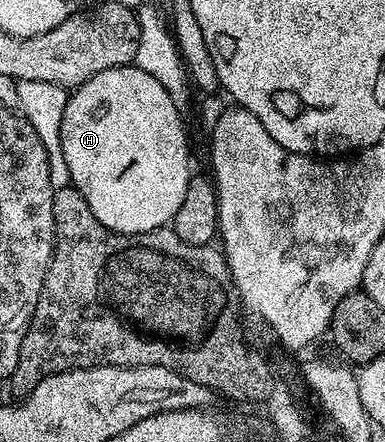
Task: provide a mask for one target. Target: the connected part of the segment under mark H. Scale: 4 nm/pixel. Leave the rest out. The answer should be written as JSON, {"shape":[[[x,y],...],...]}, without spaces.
{"shape":[[[127,66],[125,68],[109,68],[84,82],[79,88],[69,93],[66,105],[64,106],[64,118],[60,122],[60,142],[64,150],[64,162],[68,162],[68,174],[70,183],[76,191],[88,202],[92,214],[104,222],[104,226],[113,232],[122,232],[126,236],[151,232],[157,228],[169,225],[174,219],[176,210],[180,210],[180,202],[184,202],[184,190],[188,190],[188,182],[192,175],[190,169],[190,144],[186,141],[186,126],[182,122],[183,113],[176,110],[176,102],[168,98],[168,90],[152,78],[152,74],[144,74],[144,70]]]}

